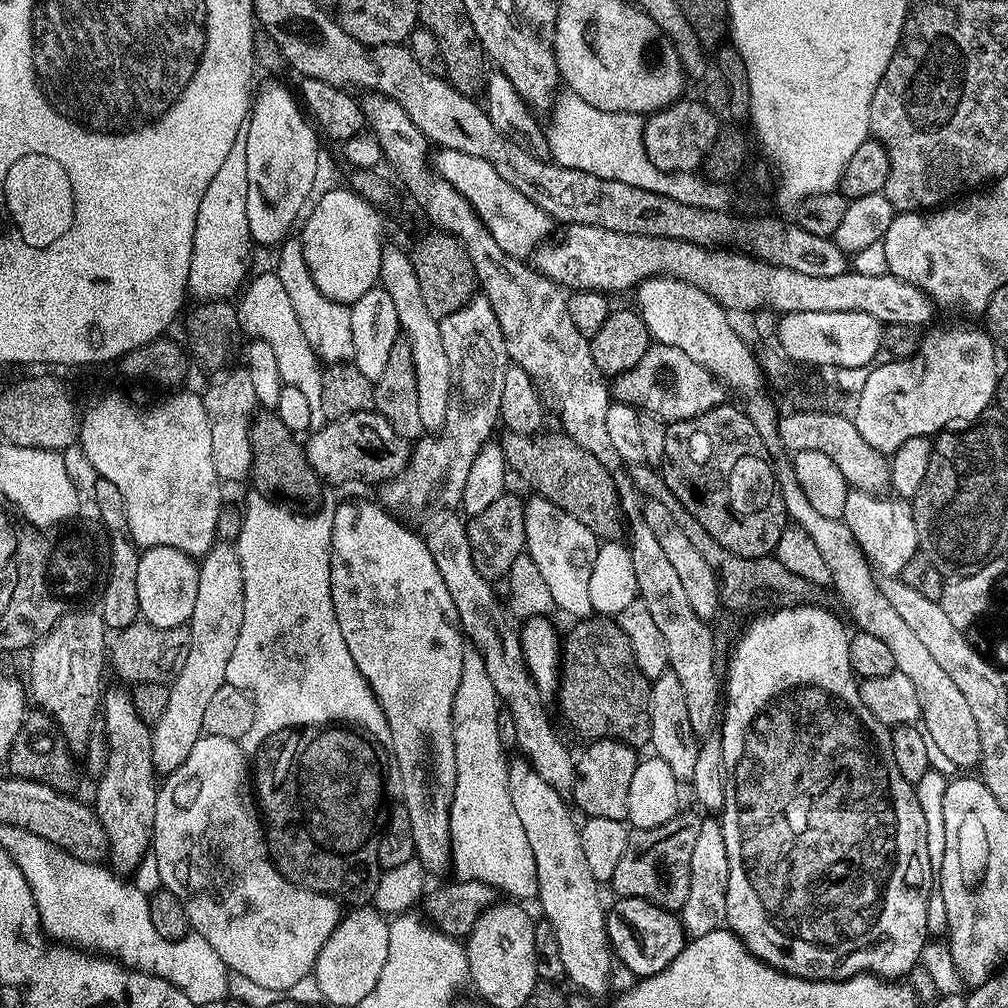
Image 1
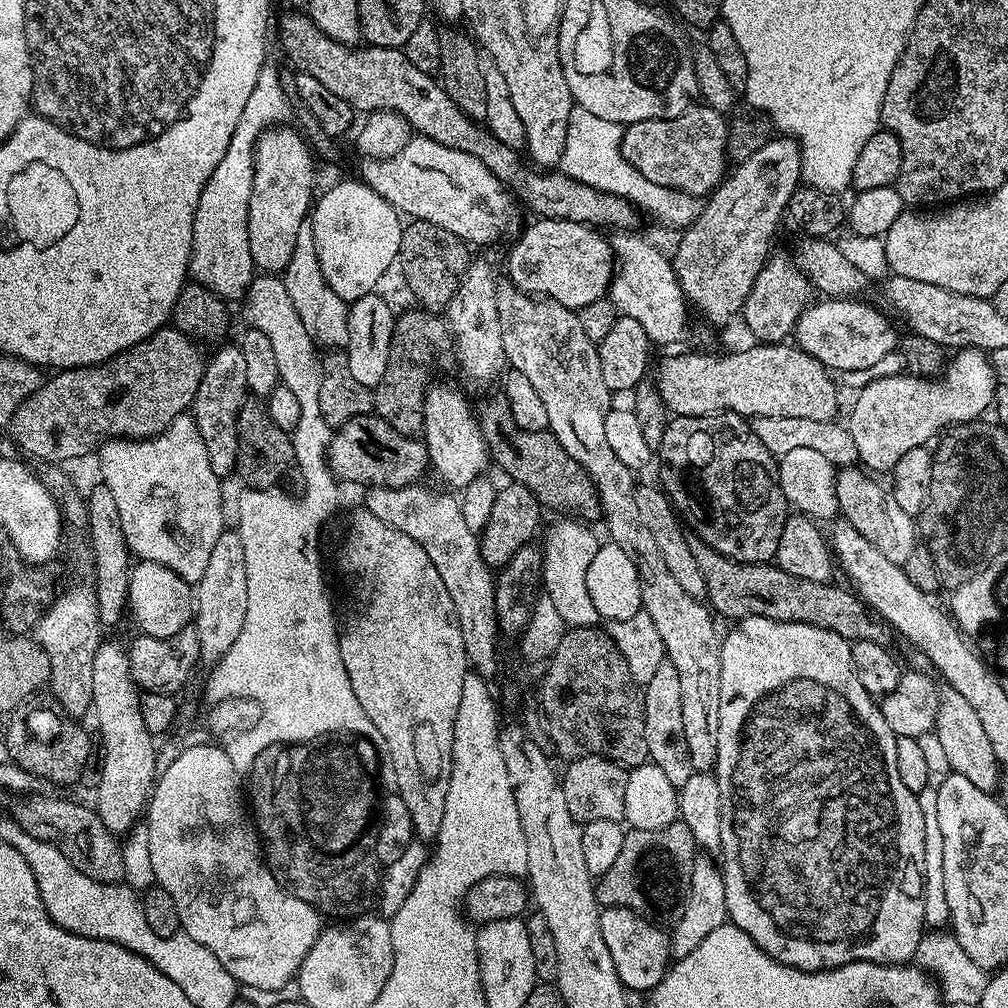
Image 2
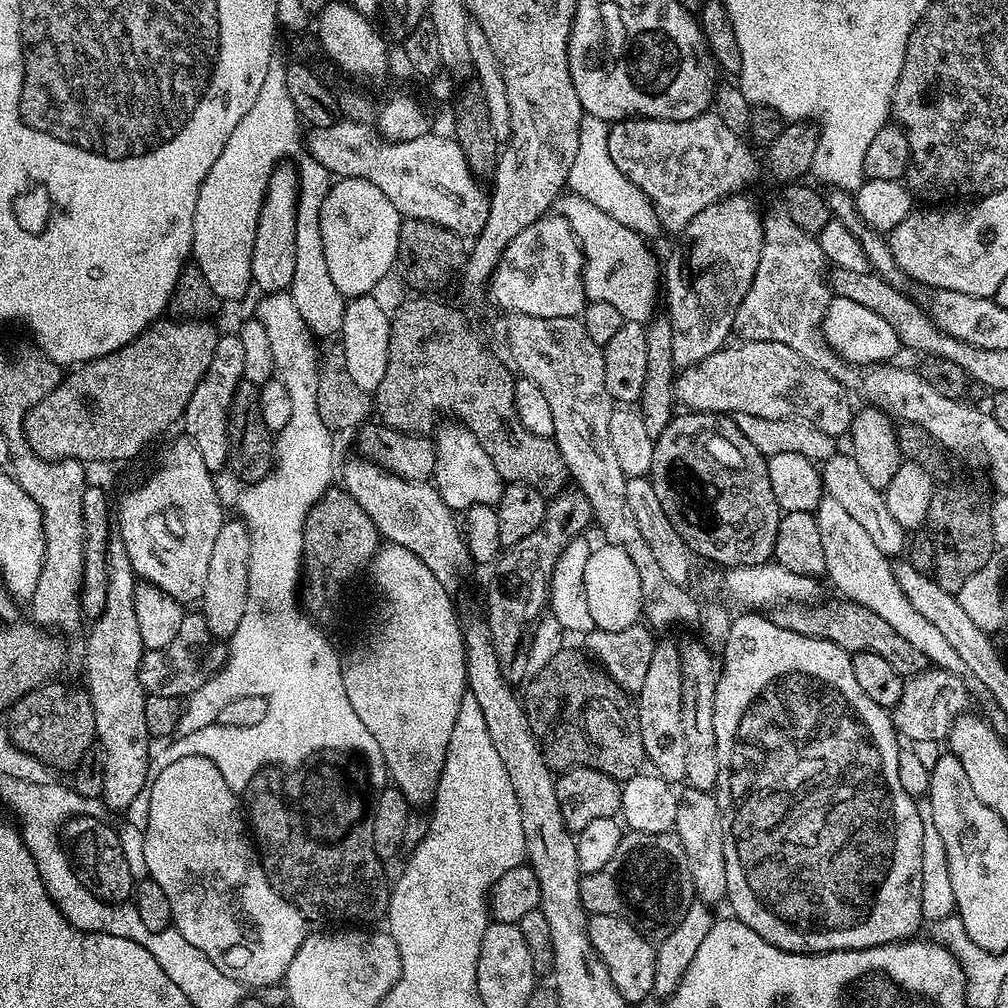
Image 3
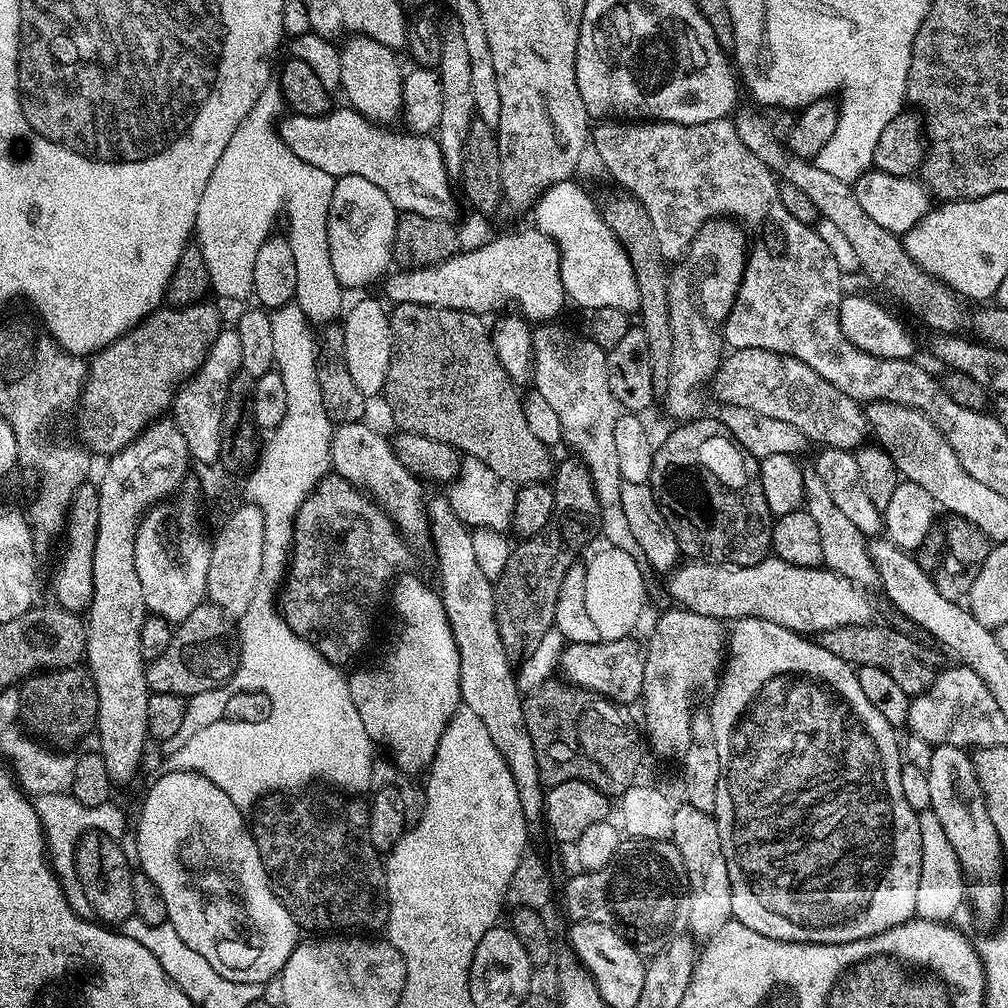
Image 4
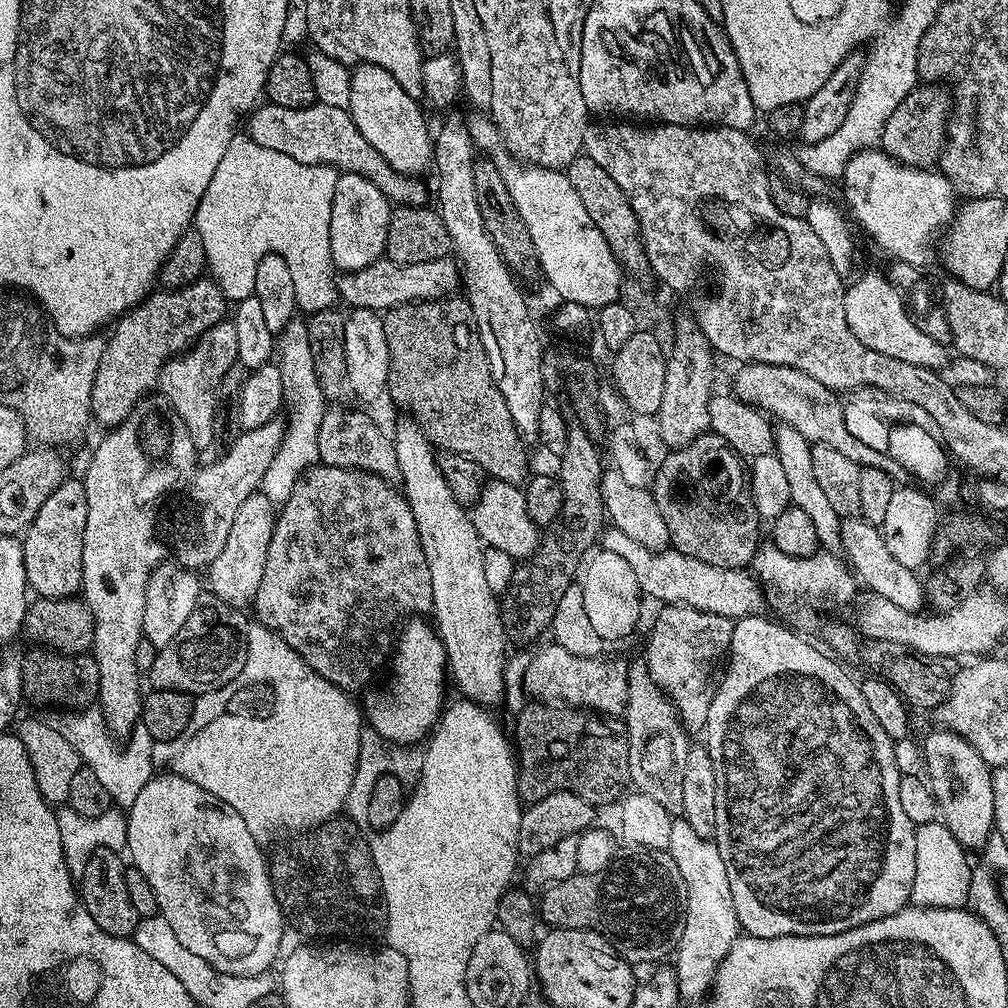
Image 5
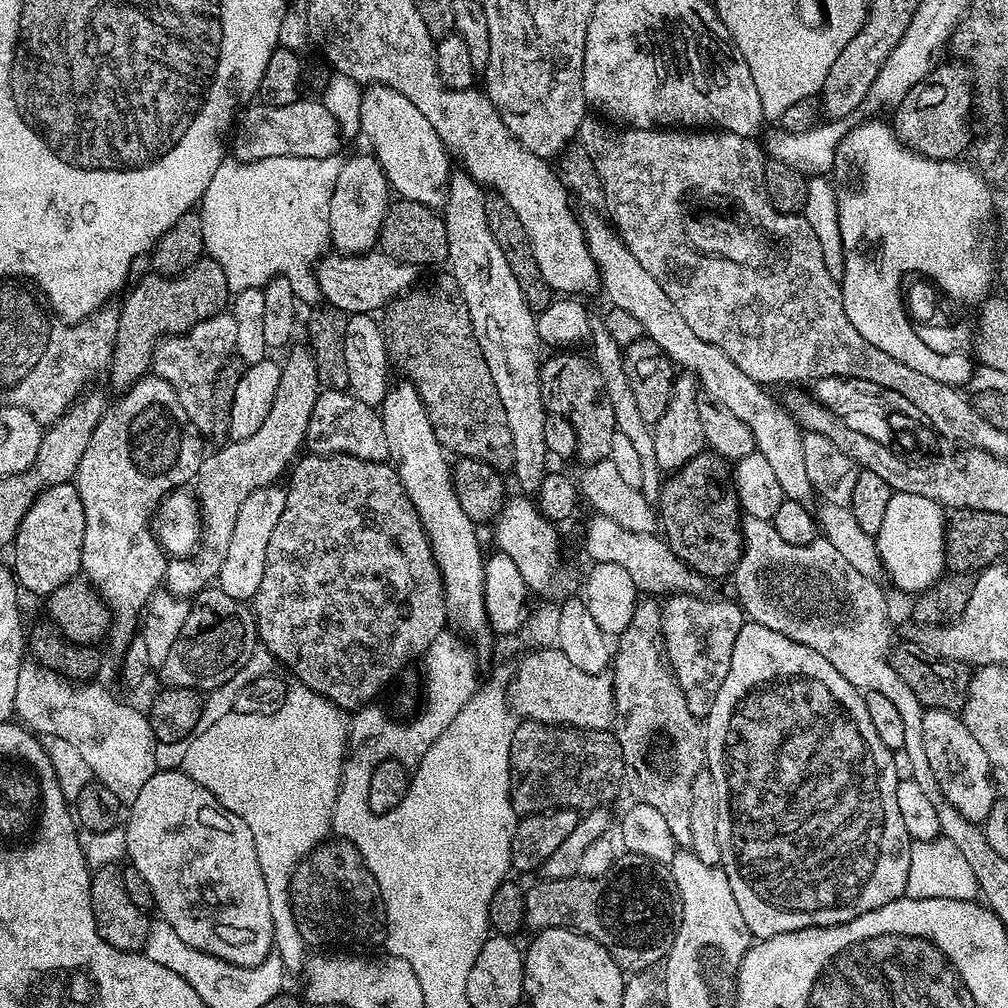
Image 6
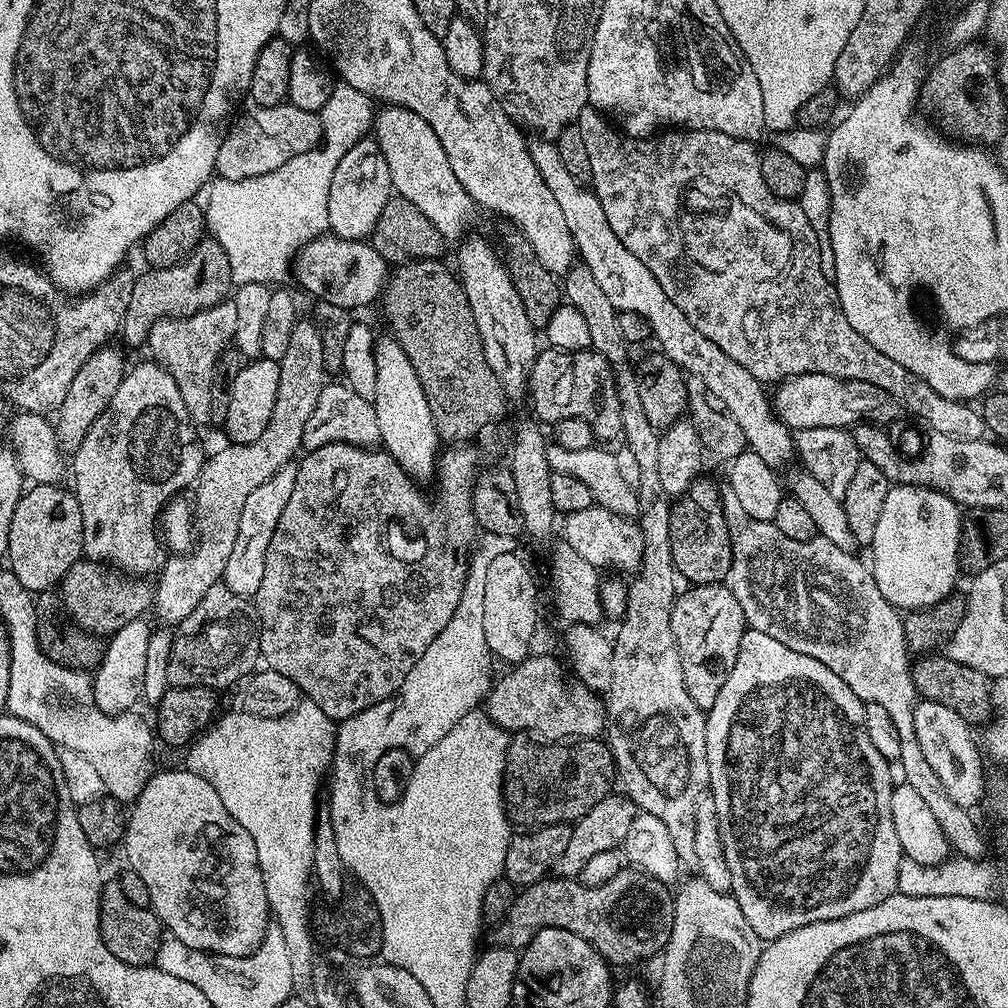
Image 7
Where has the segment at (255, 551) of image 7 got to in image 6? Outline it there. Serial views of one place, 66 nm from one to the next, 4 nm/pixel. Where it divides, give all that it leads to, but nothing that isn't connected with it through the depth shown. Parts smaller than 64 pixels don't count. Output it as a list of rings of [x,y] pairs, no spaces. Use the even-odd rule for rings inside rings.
[[[276,484],[254,490],[254,494],[242,502],[242,510],[238,510],[238,522],[234,522],[230,550],[226,550],[226,562],[222,562],[218,577],[218,586],[230,594],[230,598],[248,602],[258,590],[262,582],[262,570],[266,570],[266,545],[270,543],[270,533],[282,514],[282,506],[286,506],[286,491]]]

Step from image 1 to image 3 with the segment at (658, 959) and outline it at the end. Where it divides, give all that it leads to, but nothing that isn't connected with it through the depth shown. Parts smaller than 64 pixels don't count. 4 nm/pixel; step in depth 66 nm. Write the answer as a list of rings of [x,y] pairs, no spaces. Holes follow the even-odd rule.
[[[610,914],[589,915],[588,937],[593,950],[599,954],[602,962],[608,967],[608,973],[618,994],[629,1006],[636,1006],[642,1003],[647,996],[653,995],[654,964],[656,962],[656,949],[653,941],[642,935],[629,920],[623,920]]]

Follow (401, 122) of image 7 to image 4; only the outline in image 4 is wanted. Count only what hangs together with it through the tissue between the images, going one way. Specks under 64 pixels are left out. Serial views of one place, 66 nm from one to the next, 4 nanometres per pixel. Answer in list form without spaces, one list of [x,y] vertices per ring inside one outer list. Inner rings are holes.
[[[354,36],[349,40],[338,54],[340,88],[348,98],[349,107],[376,124],[398,120],[403,111],[401,92],[404,72],[398,64],[397,53],[368,37]]]

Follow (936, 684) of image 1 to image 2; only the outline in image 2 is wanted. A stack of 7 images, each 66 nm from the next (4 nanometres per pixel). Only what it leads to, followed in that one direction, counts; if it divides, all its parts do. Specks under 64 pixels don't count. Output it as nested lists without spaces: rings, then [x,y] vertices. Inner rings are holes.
[[[945,687],[940,692],[940,705],[936,715],[936,727],[934,729],[942,751],[946,754],[946,762],[949,769],[962,778],[967,778],[978,786],[978,790],[995,793],[1000,782],[1000,767],[998,758],[994,758],[994,750],[990,747],[990,741],[986,738],[982,721],[977,712],[970,707],[970,702],[962,698],[953,688]]]

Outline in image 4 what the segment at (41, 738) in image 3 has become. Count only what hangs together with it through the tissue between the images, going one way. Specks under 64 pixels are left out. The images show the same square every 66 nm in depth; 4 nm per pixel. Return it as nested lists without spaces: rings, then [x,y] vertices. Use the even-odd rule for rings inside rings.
[[[72,664],[69,668],[54,668],[51,670],[45,670],[43,672],[36,673],[35,676],[28,677],[27,680],[23,681],[22,687],[19,689],[20,694],[20,714],[23,723],[28,723],[26,725],[27,731],[32,734],[38,734],[36,732],[41,732],[44,736],[49,736],[53,740],[51,743],[56,746],[62,746],[58,744],[72,744],[75,740],[80,740],[83,738],[87,732],[91,733],[96,726],[96,715],[98,714],[98,690],[94,686],[94,678],[92,673],[88,671],[87,667],[81,666],[80,664]]]

